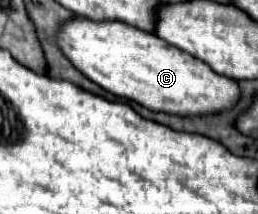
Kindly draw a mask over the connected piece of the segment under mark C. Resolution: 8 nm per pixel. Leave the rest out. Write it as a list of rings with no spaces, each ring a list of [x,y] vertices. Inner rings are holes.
[[[84,17],[70,19],[58,35],[62,53],[72,65],[102,89],[140,103],[150,111],[178,117],[214,115],[232,109],[242,91],[236,81],[214,73],[196,57],[180,53],[180,49],[160,41],[152,33],[144,33],[120,21],[90,21]]]

